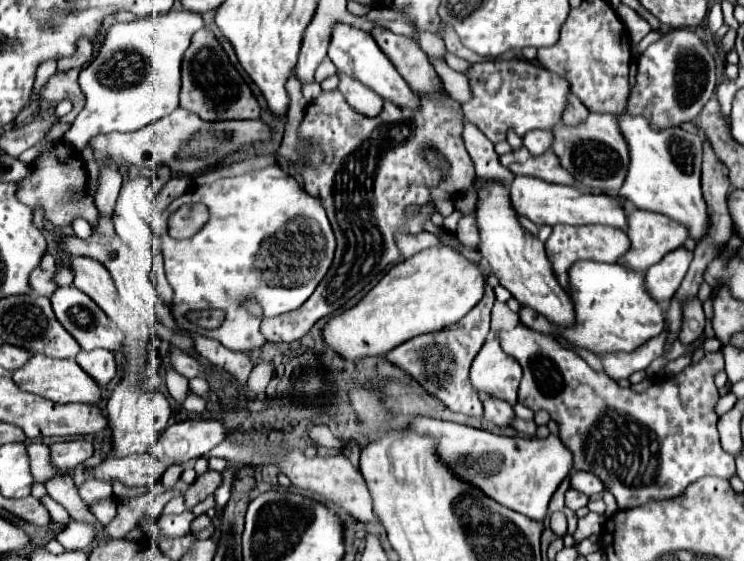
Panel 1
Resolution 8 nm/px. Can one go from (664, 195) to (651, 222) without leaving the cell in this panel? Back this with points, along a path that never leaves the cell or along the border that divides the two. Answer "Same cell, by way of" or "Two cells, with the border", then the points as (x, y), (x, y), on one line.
Two cells, with the border (645, 210), (667, 215), (668, 217), (670, 217), (670, 219), (675, 219), (678, 223), (685, 224), (685, 226), (689, 230), (689, 237)

